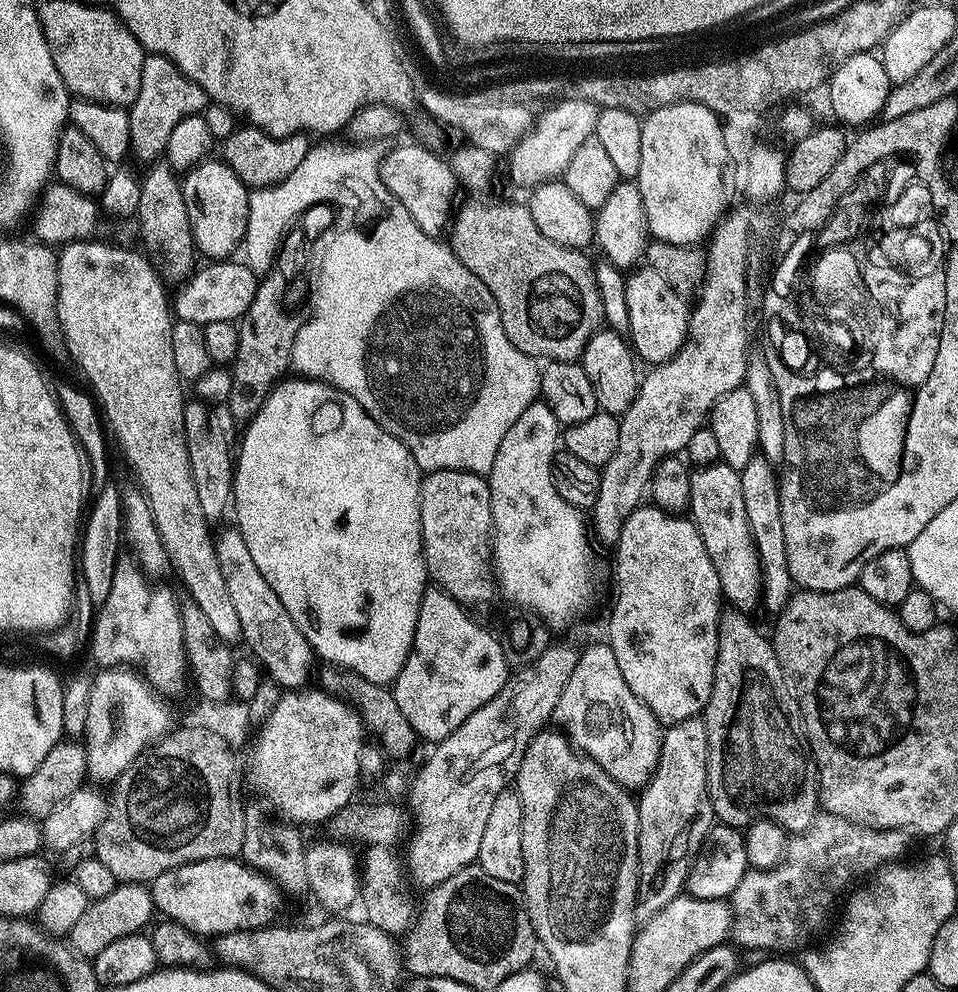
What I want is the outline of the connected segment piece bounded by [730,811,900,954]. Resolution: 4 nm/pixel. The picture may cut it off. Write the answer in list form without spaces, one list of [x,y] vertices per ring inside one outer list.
[[[821,811],[813,817],[812,824],[805,828],[802,834],[793,835],[789,839],[784,858],[776,867],[752,868],[738,882],[730,897],[731,943],[741,949],[757,948],[758,951],[764,952],[760,954],[788,954],[791,953],[788,952],[791,948],[802,947],[827,922],[836,899],[840,895],[843,897],[853,887],[852,880],[875,873],[881,866],[896,858],[891,856],[899,854],[900,840],[896,837],[899,835],[892,834],[892,837],[888,837],[880,832],[883,831],[879,827],[869,826],[846,816],[836,816],[833,812]]]

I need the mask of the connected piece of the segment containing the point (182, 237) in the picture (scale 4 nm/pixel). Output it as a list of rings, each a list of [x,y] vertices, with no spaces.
[[[167,162],[151,165],[152,173],[139,181],[141,204],[138,213],[140,236],[144,239],[147,255],[165,281],[184,282],[198,267],[198,253],[190,226],[190,214],[186,210],[186,198],[181,177],[173,172]]]

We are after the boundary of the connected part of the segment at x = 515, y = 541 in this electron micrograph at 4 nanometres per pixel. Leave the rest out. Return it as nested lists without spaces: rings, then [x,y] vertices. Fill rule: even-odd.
[[[537,402],[526,406],[526,410],[522,410],[522,415],[518,417],[518,422],[514,422],[514,426],[510,426],[510,430],[506,430],[506,438],[502,438],[502,446],[498,446],[498,454],[494,454],[494,466],[486,473],[492,503],[492,562],[499,595],[505,596],[510,603],[517,604],[520,607],[517,609],[540,617],[552,630],[564,628],[567,624],[582,619],[596,604],[596,556],[592,553],[591,542],[588,541],[588,534],[590,538],[589,521],[581,509],[576,508],[566,498],[562,498],[562,494],[558,494],[552,477],[552,458],[558,451],[558,437],[561,432],[562,425],[558,422],[558,418],[554,418],[554,410],[550,410],[548,404]]]

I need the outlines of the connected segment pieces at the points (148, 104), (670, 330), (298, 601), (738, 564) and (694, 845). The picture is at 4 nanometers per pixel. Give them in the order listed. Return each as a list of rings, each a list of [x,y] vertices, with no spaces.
[[[145,55],[142,66],[142,86],[138,90],[138,98],[134,98],[134,102],[128,108],[131,155],[137,156],[140,160],[148,160],[147,162],[159,161],[166,150],[166,142],[170,142],[170,133],[174,131],[174,126],[178,126],[178,122],[182,122],[182,118],[203,113],[209,102],[208,95],[204,93],[202,86],[198,86],[198,82],[194,82],[189,76],[182,74],[182,70],[178,70],[178,66],[174,62],[170,62],[167,56]]]
[[[647,266],[637,267],[627,277],[625,290],[630,314],[630,343],[635,355],[643,363],[645,360],[648,366],[665,364],[678,354],[678,350],[682,350],[688,336],[689,301],[673,290],[658,270]]]
[[[285,378],[272,389],[258,410],[247,423],[248,430],[244,434],[244,442],[239,443],[238,455],[235,457],[236,477],[232,487],[235,527],[239,528],[242,538],[246,538],[246,550],[254,558],[258,570],[262,570],[262,578],[270,582],[274,594],[282,598],[282,606],[290,610],[290,618],[302,630],[304,637],[310,642],[313,653],[320,656],[329,665],[338,668],[349,668],[357,672],[361,680],[391,685],[398,678],[402,666],[406,666],[406,658],[414,642],[414,630],[418,622],[418,610],[424,597],[425,588],[429,587],[428,567],[424,561],[424,539],[420,525],[420,482],[422,473],[416,465],[412,451],[394,434],[390,434],[350,394],[338,390],[334,386],[324,384],[320,380],[303,378]]]
[[[723,462],[697,467],[692,472],[688,507],[692,523],[698,534],[702,534],[706,554],[710,554],[710,562],[714,562],[723,599],[727,603],[729,600],[735,611],[752,614],[762,604],[764,574],[750,534],[750,522],[746,522],[740,473]]]
[[[700,716],[663,729],[658,766],[639,793],[636,809],[640,896],[657,896],[660,902],[672,900],[685,891],[688,868],[714,823],[708,793],[708,735]]]

